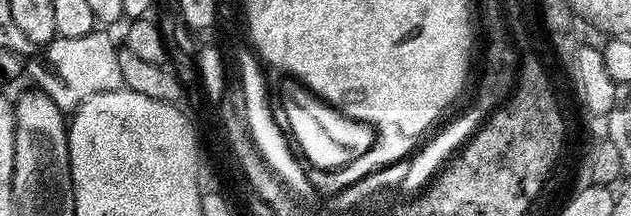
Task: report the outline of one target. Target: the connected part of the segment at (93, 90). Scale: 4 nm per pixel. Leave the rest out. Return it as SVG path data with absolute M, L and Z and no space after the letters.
M96 28L85 36L61 38L56 36L42 51L43 58L30 63L29 74L35 77L40 91L64 112L74 112L81 103L101 92L124 89L123 66L119 63L119 50L103 28Z

